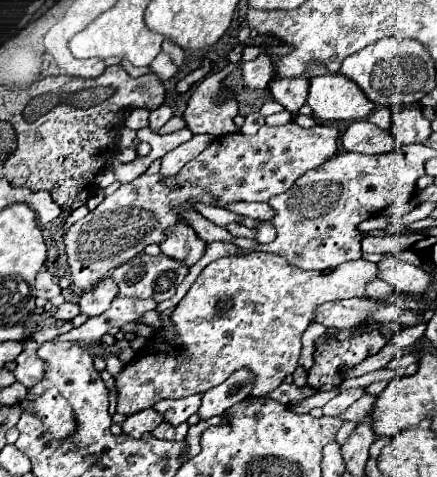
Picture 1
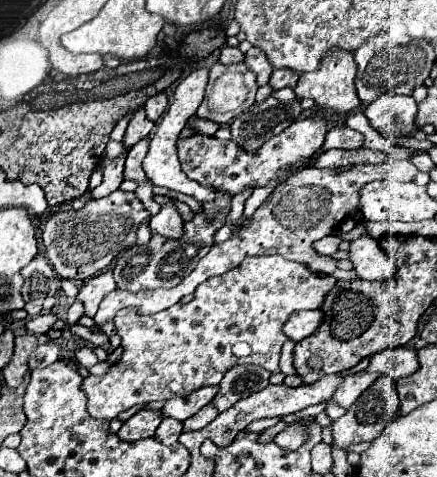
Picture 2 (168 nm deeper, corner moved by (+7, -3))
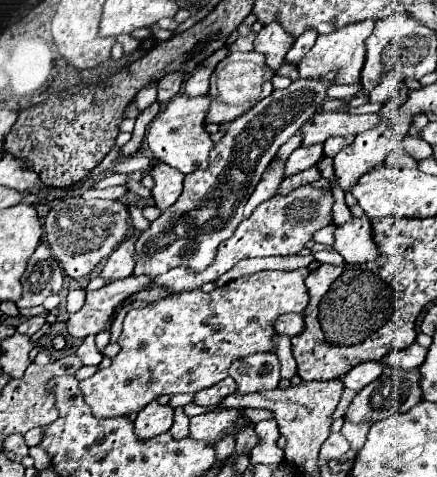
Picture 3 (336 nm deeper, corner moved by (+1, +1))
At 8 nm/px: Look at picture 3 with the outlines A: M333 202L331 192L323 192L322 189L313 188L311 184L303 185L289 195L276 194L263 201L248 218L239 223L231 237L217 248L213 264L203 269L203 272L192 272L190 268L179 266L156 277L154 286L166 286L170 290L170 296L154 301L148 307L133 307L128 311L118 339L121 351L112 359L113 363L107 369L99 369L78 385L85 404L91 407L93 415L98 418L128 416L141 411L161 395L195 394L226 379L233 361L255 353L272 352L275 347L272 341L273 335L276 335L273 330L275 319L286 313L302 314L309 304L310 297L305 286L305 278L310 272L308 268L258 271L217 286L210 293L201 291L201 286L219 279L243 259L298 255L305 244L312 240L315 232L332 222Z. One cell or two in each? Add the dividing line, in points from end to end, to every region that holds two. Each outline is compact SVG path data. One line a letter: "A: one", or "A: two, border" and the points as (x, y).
A: two, border (200, 288), (183, 290), (170, 296)

